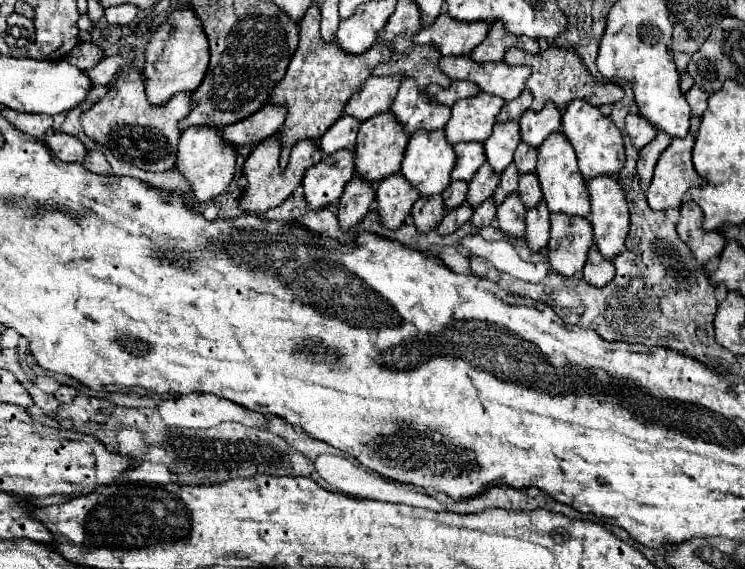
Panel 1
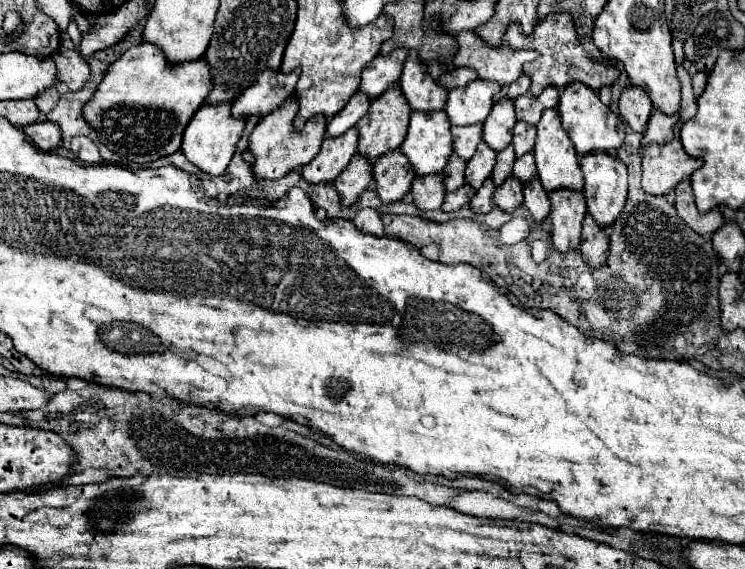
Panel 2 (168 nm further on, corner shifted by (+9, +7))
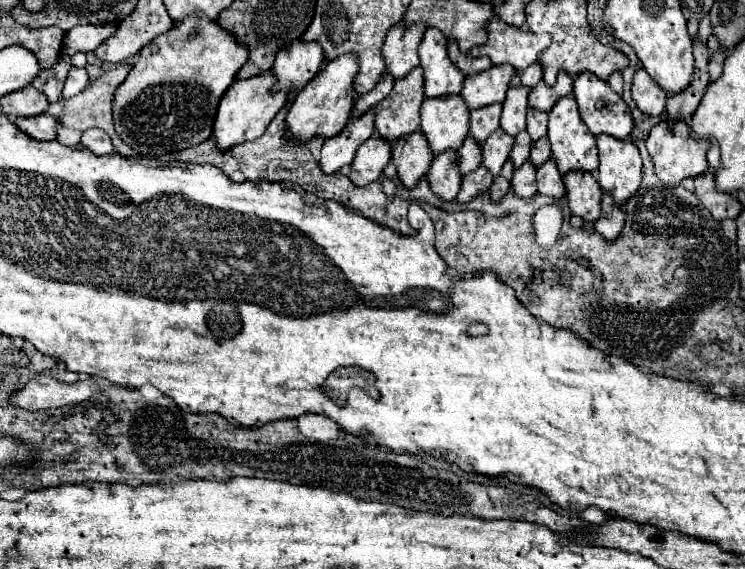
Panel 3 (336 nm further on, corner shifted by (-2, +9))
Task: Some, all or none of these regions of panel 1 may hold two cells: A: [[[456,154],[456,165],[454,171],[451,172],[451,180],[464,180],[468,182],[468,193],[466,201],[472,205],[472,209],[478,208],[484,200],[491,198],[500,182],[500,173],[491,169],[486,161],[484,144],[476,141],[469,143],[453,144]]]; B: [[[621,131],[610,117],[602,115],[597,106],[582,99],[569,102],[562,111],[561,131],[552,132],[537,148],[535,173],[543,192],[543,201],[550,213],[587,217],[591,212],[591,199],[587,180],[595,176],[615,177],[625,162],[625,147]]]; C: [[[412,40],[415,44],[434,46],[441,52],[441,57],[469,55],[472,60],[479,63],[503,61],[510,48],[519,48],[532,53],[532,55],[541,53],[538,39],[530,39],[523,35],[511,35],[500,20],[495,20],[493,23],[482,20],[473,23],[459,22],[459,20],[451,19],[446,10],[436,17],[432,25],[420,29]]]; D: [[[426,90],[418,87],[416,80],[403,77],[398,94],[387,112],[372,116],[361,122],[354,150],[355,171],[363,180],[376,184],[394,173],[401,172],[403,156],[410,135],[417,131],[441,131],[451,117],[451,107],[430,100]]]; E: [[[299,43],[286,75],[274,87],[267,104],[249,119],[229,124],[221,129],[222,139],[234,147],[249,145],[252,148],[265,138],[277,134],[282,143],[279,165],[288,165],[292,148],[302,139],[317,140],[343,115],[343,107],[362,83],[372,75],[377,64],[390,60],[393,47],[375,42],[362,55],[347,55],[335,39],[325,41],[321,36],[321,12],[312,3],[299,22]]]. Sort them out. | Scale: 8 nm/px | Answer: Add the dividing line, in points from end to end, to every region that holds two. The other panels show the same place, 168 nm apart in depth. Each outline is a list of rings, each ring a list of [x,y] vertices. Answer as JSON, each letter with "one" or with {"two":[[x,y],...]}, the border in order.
{"A":{"two":[[486,161],[473,174],[469,183]]},"B":{"two":[[561,130],[571,143],[577,159],[579,172],[586,181]]},"C":{"two":[[489,23],[484,38],[470,54]]},"D":{"two":[[390,109],[390,112],[410,134]]},"E":{"two":[[269,102],[282,104],[286,109],[286,115],[278,133]]}}

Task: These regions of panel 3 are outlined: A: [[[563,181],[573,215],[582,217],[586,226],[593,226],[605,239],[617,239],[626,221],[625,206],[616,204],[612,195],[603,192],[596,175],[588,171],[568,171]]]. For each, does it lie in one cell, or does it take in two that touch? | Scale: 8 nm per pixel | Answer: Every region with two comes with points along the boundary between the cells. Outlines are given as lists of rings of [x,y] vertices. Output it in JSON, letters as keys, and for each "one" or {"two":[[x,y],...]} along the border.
{"A":{"two":[[603,192],[600,200],[599,217],[593,225]]}}

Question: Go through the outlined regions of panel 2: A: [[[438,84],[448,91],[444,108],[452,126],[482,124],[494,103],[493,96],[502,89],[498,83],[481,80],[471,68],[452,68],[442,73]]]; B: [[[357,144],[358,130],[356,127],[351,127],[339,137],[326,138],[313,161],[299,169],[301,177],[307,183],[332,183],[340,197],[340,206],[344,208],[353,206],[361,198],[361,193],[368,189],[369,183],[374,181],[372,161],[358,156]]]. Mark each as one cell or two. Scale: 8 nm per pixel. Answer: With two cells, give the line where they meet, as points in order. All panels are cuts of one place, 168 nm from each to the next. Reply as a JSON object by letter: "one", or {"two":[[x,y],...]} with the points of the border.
{"A":{"two":[[478,78],[460,87],[452,88],[448,92]]},"B":{"two":[[355,151],[346,166],[332,182]]}}

